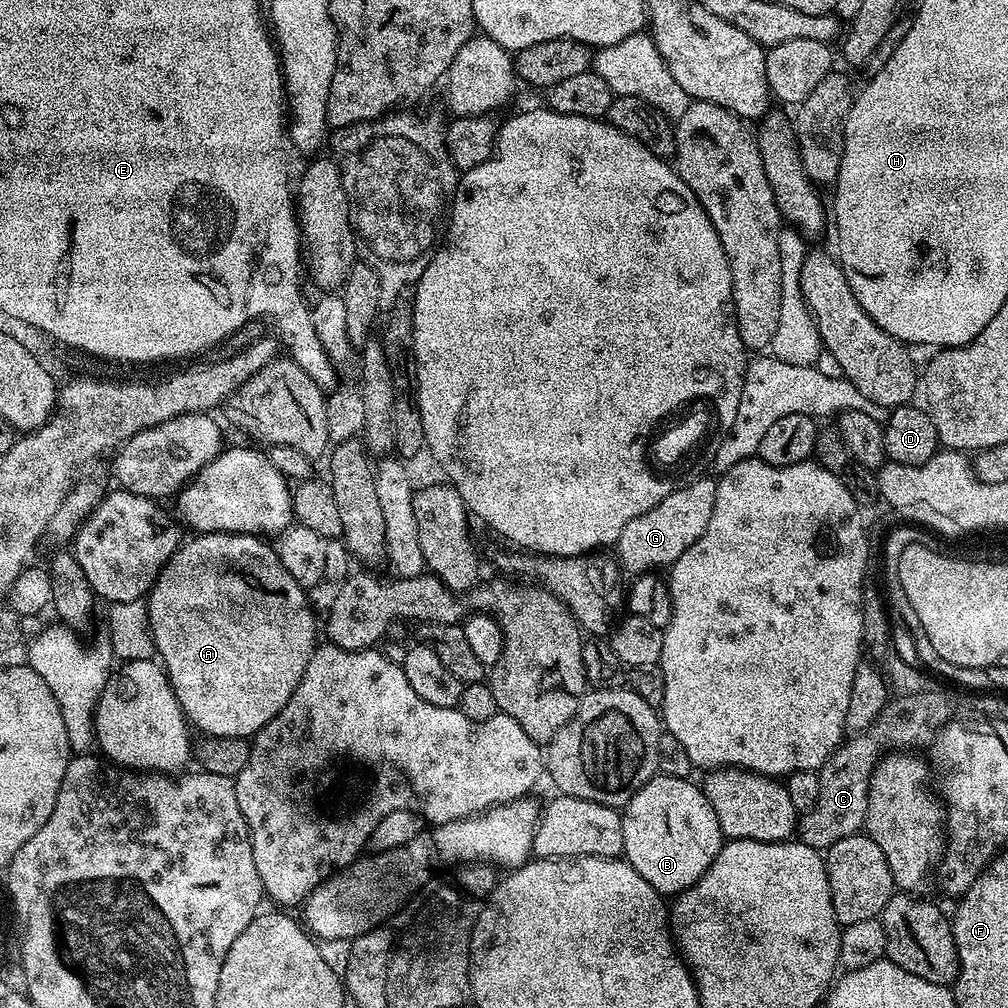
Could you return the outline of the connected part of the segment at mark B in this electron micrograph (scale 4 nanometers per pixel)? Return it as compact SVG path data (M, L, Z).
M657 774L622 808L623 859L664 898L675 897L694 886L720 853L722 833L718 818L703 791L692 783L691 779Z

